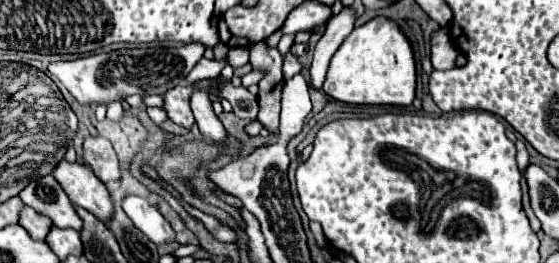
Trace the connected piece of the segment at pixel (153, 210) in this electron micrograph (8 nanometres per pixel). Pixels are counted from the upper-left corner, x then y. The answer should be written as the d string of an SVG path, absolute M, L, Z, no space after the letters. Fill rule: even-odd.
M127 195L123 199L123 211L137 225L137 229L141 229L153 243L161 245L175 239L175 231L171 229L167 219L157 211L157 207L149 205L143 197Z

